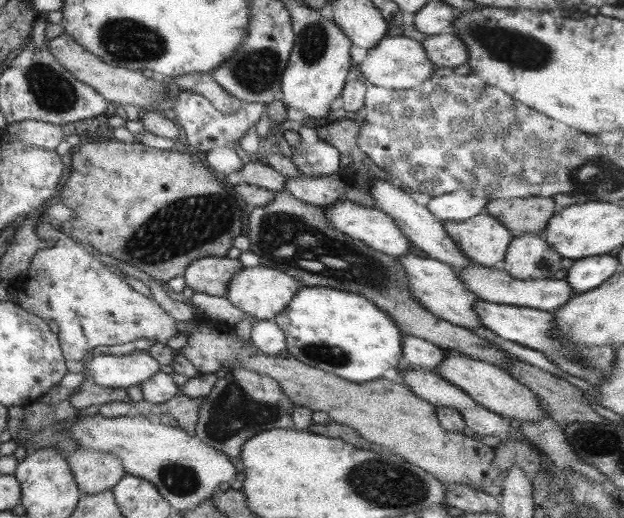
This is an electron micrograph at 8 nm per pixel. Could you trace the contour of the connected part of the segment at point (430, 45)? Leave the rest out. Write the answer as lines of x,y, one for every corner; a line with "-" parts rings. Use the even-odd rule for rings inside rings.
443,30
435,35
426,36
421,44
427,59
436,68
454,69
467,62
467,47
449,31

